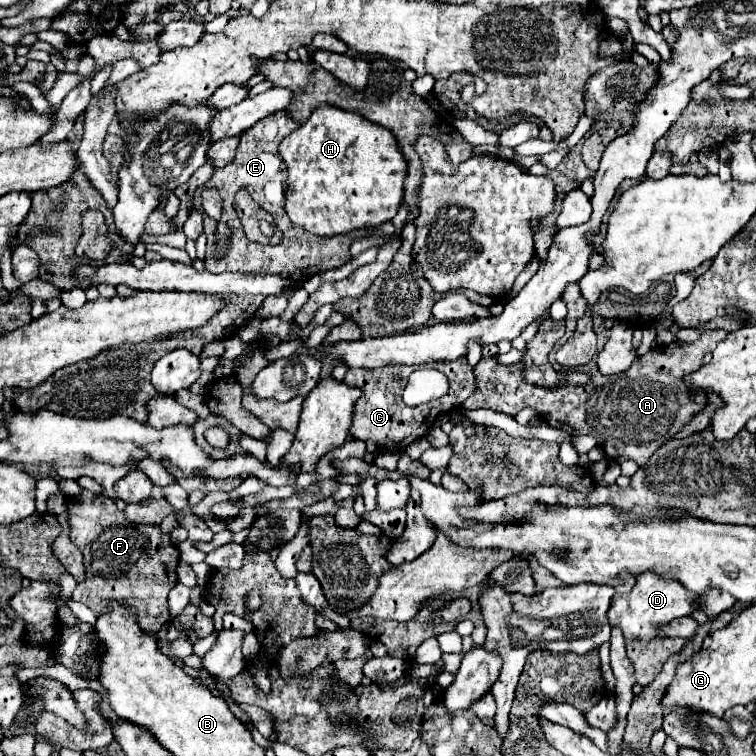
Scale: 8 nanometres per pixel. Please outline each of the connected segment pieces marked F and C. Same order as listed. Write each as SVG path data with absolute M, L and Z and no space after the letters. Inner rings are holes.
M83 491L77 499L69 499L67 513L71 541L81 549L87 569L87 579L77 585L73 599L97 615L107 611L109 601L119 601L133 609L143 631L157 633L169 623L167 595L177 583L179 563L179 551L169 541L169 535L163 535L161 529L153 525L129 525L125 513L117 509L113 499L97 497L89 491Z
M463 355L463 359L455 359L451 363L435 361L435 363L429 363L427 367L433 367L433 369L439 369L445 373L445 377L449 379L449 391L447 391L447 395L443 395L435 401L417 405L417 407L407 407L401 399L401 391L407 385L409 375L417 367L391 365L391 367L381 367L381 369L349 369L345 373L343 383L349 383L349 387L359 387L363 393L355 403L355 415L353 415L353 425L351 425L349 433L353 439L365 441L369 453L405 451L405 447L409 443L413 443L415 439L419 439L427 431L431 431L431 427L437 425L441 415L445 415L453 409L459 409L463 405L463 401L475 391L473 367L467 363L465 355Z

